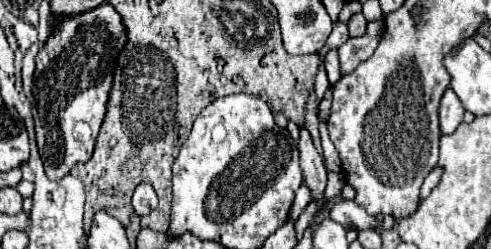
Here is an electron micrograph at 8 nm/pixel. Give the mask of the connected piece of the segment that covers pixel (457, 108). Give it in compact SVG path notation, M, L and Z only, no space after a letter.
M447 89L445 95L443 95L443 99L441 99L441 107L439 107L441 135L449 135L449 133L453 133L453 131L461 125L461 121L463 121L463 113L465 113L465 109L463 109L459 97L457 97L451 89Z

